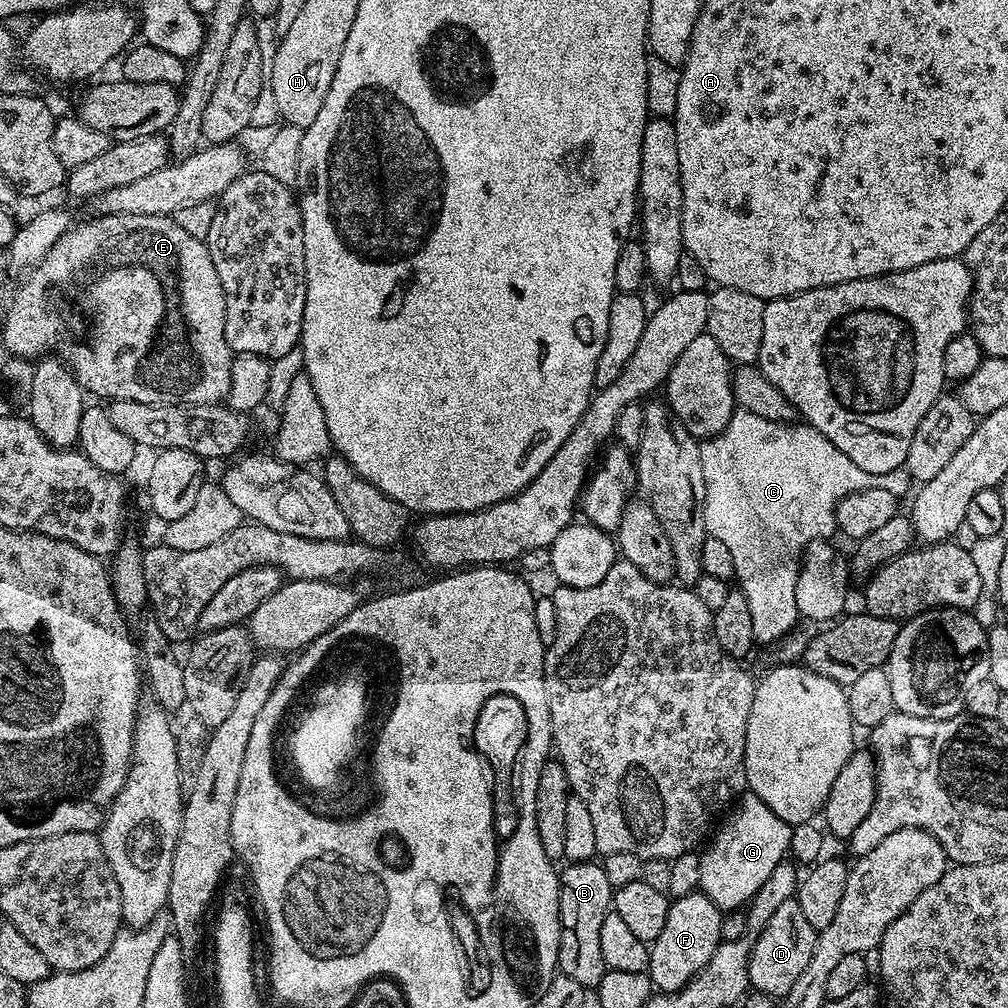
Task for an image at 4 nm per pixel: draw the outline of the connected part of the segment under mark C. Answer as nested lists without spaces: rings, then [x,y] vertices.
[[[743,410],[733,412],[730,422],[717,436],[705,439],[700,445],[702,478],[706,482],[704,521],[710,536],[718,538],[730,550],[734,558],[734,577],[738,590],[746,598],[750,619],[754,625],[756,644],[771,646],[789,631],[789,612],[795,609],[794,590],[798,582],[801,559],[809,546],[815,545],[823,536],[837,531],[836,507],[846,494],[858,490],[885,488],[903,494],[910,485],[907,471],[890,474],[866,474],[846,454],[830,442],[818,430],[803,422],[785,422],[762,418]]]

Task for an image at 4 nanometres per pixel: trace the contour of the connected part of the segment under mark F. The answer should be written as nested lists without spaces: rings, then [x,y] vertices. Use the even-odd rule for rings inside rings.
[[[699,890],[669,903],[666,926],[662,926],[662,934],[658,934],[648,950],[647,973],[657,993],[681,992],[705,968],[714,950],[722,943],[723,920],[720,908]]]

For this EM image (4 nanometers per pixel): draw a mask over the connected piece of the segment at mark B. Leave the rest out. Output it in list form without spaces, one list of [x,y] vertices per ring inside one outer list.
[[[572,862],[565,872],[559,873],[560,878],[560,945],[558,946],[558,968],[563,975],[574,978],[586,990],[594,990],[602,982],[605,974],[602,962],[601,931],[602,918],[612,907],[613,888],[606,879],[603,867],[596,862]]]

